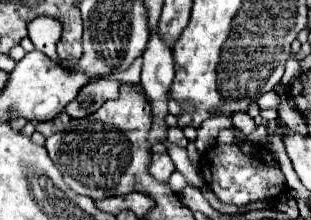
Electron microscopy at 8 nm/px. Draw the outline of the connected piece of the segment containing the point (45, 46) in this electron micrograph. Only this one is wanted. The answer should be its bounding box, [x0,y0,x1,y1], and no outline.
[28,18,60,60]

